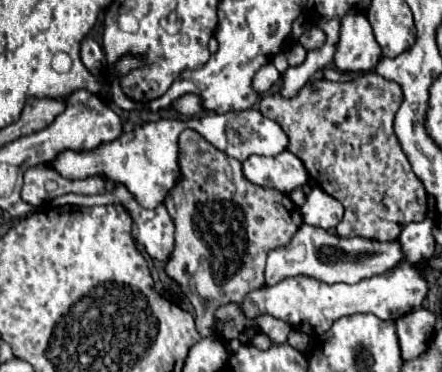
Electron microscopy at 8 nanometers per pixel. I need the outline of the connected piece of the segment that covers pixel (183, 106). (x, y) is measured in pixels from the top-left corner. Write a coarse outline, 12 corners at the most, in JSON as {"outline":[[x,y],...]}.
{"outline":[[181,97],[175,103],[175,111],[193,117],[201,113],[199,97]]}

